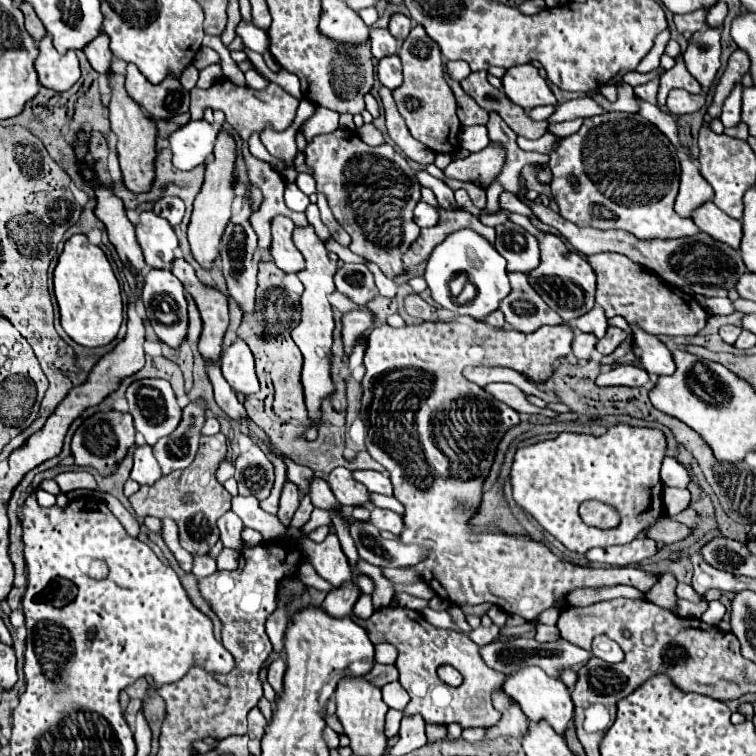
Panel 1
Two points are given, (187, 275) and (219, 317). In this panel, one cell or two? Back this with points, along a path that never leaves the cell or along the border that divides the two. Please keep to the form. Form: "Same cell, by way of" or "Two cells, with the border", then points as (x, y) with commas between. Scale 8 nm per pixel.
Same cell, by way of (205, 297)

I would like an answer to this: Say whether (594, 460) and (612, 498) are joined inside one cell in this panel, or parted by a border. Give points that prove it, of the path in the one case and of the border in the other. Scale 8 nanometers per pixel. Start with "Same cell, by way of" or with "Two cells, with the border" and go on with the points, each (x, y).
Same cell, by way of (604, 479)

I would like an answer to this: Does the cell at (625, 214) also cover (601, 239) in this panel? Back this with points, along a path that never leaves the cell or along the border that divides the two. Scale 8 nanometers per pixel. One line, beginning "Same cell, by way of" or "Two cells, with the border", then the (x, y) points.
Two cells, with the border (559, 213), (565, 220), (580, 227), (591, 227), (599, 230), (621, 229), (630, 232), (633, 236), (639, 237), (644, 241), (650, 239), (674, 239)

